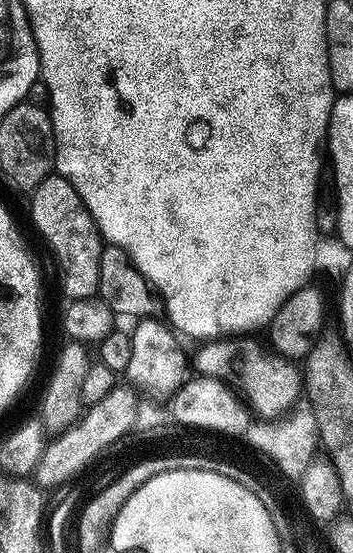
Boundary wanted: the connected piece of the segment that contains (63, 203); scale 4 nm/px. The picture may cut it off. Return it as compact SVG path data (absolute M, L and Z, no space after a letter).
M53 172L45 180L41 180L36 190L30 191L29 198L31 222L55 257L55 266L59 269L59 286L63 289L64 299L96 297L99 292L97 275L101 269L101 252L105 239L99 233L89 208L85 208L81 196L77 196L77 188L73 188L69 180Z

